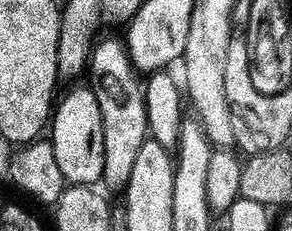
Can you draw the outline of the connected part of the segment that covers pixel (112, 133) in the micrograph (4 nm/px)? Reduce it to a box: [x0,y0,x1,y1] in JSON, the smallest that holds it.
[91,37,151,191]

